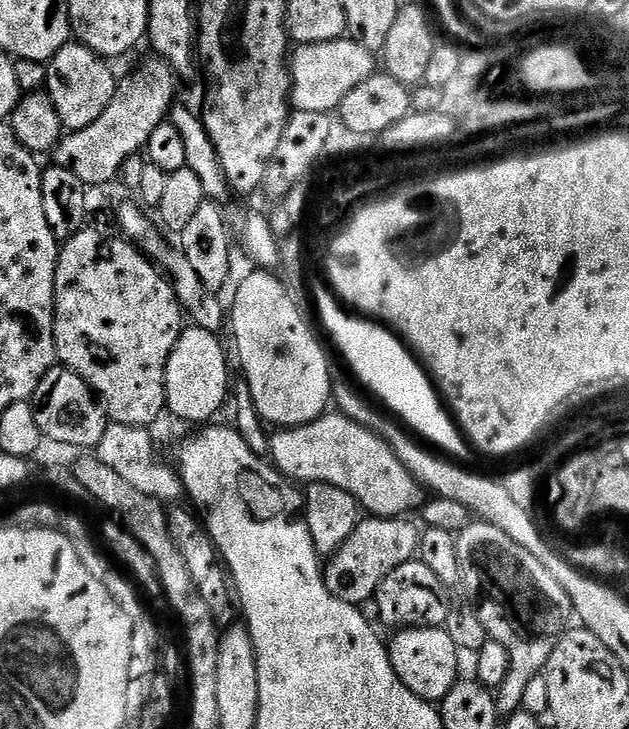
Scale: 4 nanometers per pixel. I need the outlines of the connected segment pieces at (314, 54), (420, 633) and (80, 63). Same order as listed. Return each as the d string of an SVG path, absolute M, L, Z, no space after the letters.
M341 38L334 42L299 45L291 53L290 71L292 73L291 107L298 111L322 111L332 114L339 109L346 94L354 90L354 86L362 86L366 78L377 75L378 60L357 40Z
M447 627L443 628L401 628L391 641L387 641L388 657L401 682L418 698L429 702L439 702L450 694L450 690L461 679L460 659L462 653L454 646Z
M79 42L64 44L62 50L58 50L58 54L54 54L52 59L47 61L46 91L48 97L54 102L54 110L58 110L58 118L63 122L68 132L77 132L94 122L98 122L98 118L102 118L102 110L106 110L106 106L110 106L110 98L114 98L118 80L117 77L112 77L108 64L109 61L105 57L99 56L97 52Z

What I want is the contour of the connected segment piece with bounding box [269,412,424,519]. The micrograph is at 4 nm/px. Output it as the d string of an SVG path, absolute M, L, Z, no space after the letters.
M328 412L306 425L275 431L269 441L269 455L276 470L291 481L338 486L354 497L363 511L380 519L403 517L408 511L415 511L424 500L423 488L402 466L392 448L371 429L361 426L341 412Z

